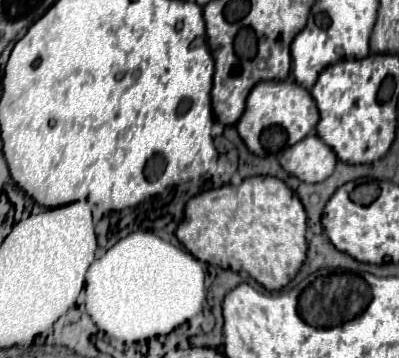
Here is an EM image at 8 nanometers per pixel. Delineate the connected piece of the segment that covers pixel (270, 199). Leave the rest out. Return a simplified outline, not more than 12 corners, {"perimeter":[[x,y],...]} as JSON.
{"perimeter":[[274,176],[192,196],[176,238],[270,292],[308,248],[300,198]]}

